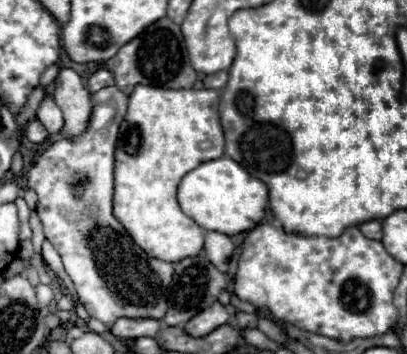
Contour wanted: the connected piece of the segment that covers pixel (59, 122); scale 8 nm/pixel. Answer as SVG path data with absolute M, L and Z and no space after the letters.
M45 94L45 98L41 100L41 104L37 108L37 118L43 122L43 126L49 130L51 136L59 134L63 128L63 114L51 94Z

